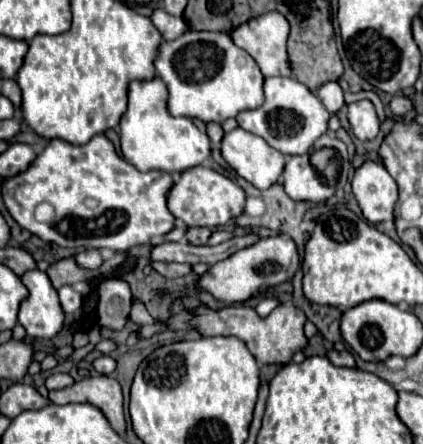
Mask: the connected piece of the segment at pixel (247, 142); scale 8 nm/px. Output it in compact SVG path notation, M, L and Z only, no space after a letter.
M240 126L224 136L222 156L244 180L260 190L278 182L284 170L284 154Z

